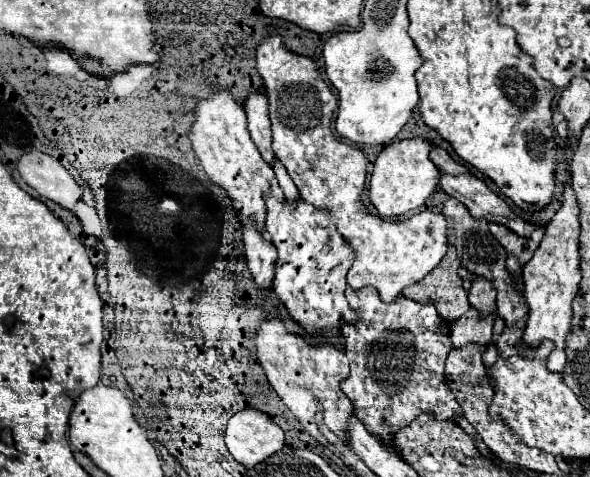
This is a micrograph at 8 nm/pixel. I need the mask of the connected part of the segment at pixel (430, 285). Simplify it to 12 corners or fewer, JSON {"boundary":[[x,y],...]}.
{"boundary":[[448,247],[440,265],[404,295],[432,303],[444,321],[470,309],[460,259]]}

